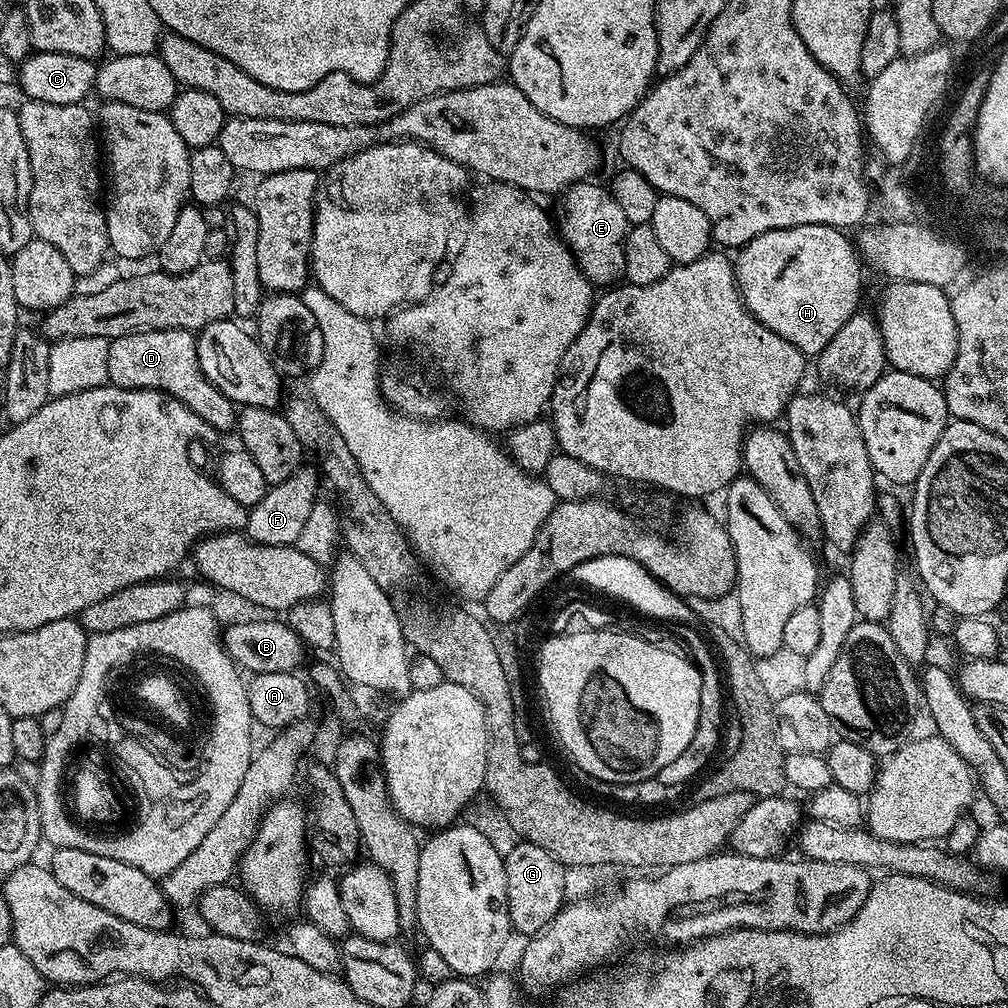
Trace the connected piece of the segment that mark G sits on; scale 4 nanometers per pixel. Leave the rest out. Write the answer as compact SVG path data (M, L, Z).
M516 842L509 852L503 853L506 870L506 898L508 913L513 933L521 932L524 938L537 936L566 903L564 887L568 880L564 877L565 865L560 864L542 846L534 846L527 842Z

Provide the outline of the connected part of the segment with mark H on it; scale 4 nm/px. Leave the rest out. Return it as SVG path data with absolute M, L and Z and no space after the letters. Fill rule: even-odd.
M807 224L758 234L734 256L736 284L745 306L774 334L805 354L823 350L861 307L862 257L834 226Z

